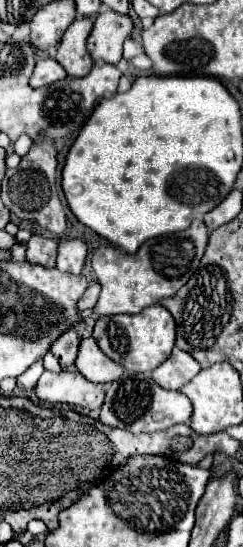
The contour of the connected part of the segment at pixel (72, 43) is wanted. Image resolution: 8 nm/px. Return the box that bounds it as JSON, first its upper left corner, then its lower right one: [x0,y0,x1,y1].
[57,18,93,78]

